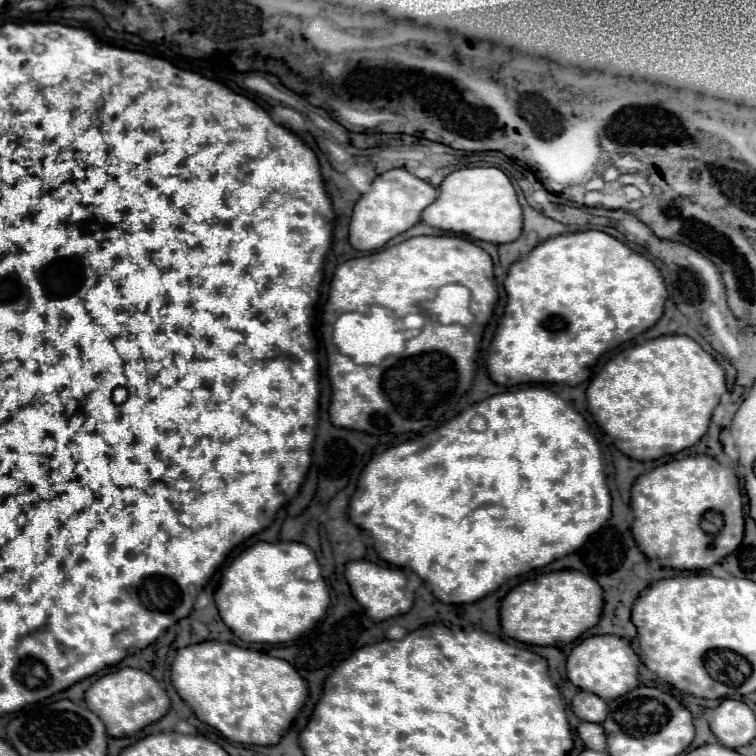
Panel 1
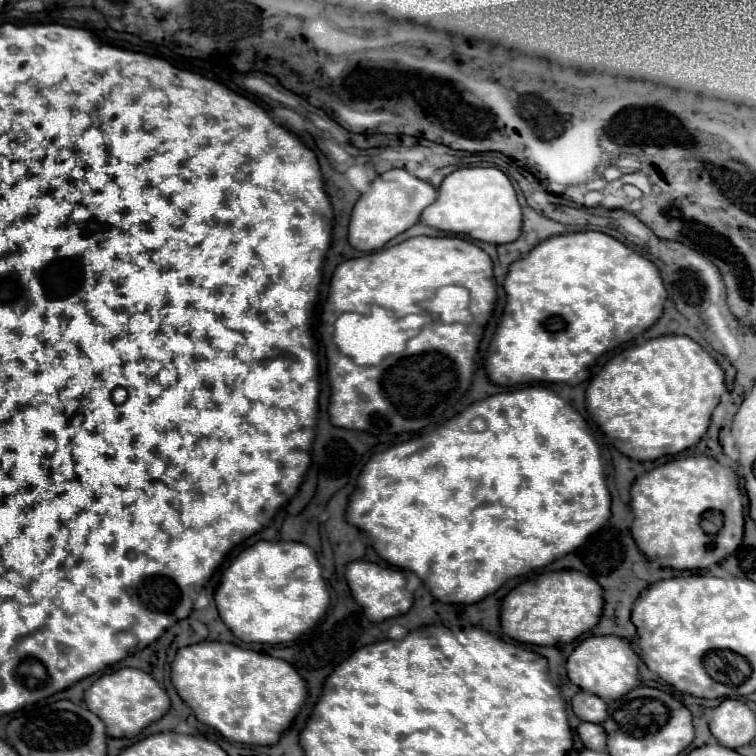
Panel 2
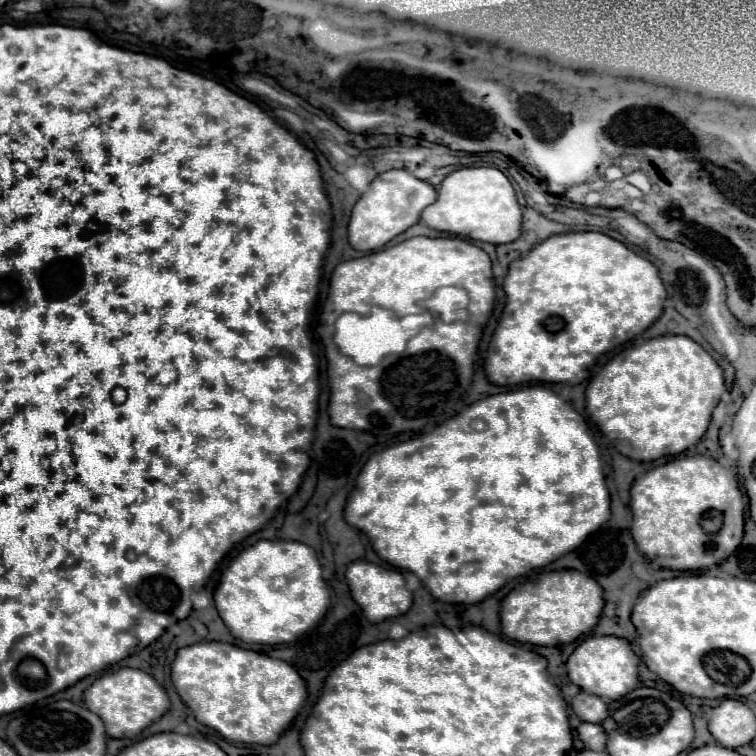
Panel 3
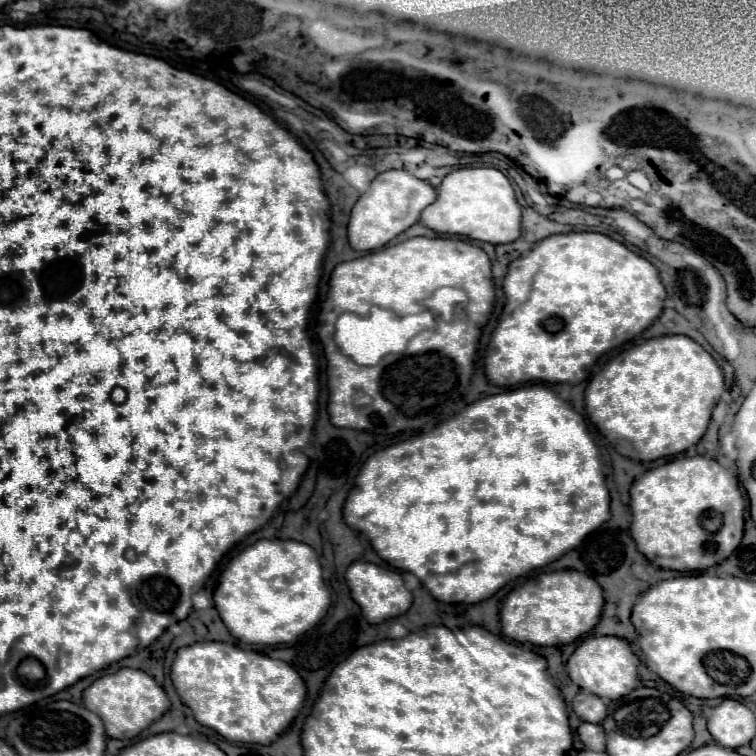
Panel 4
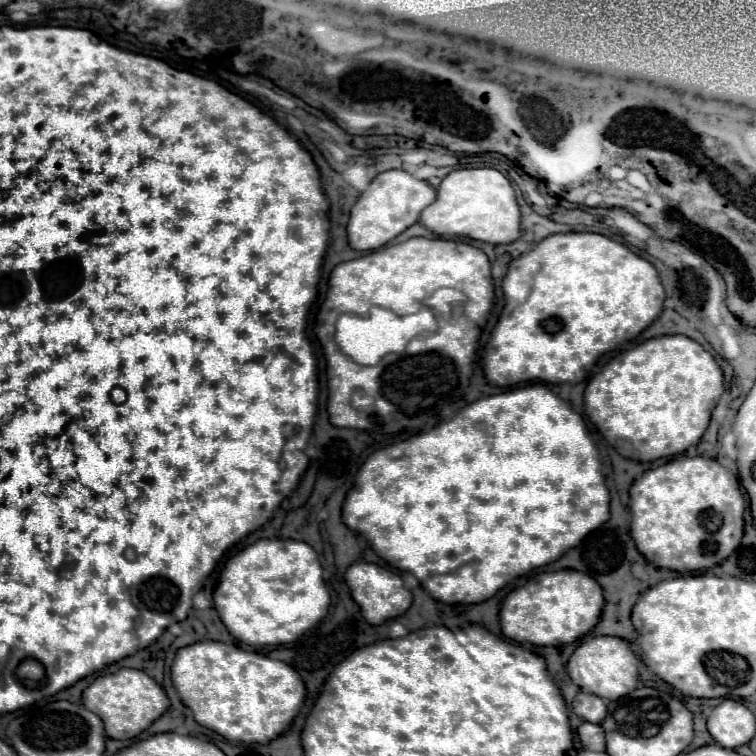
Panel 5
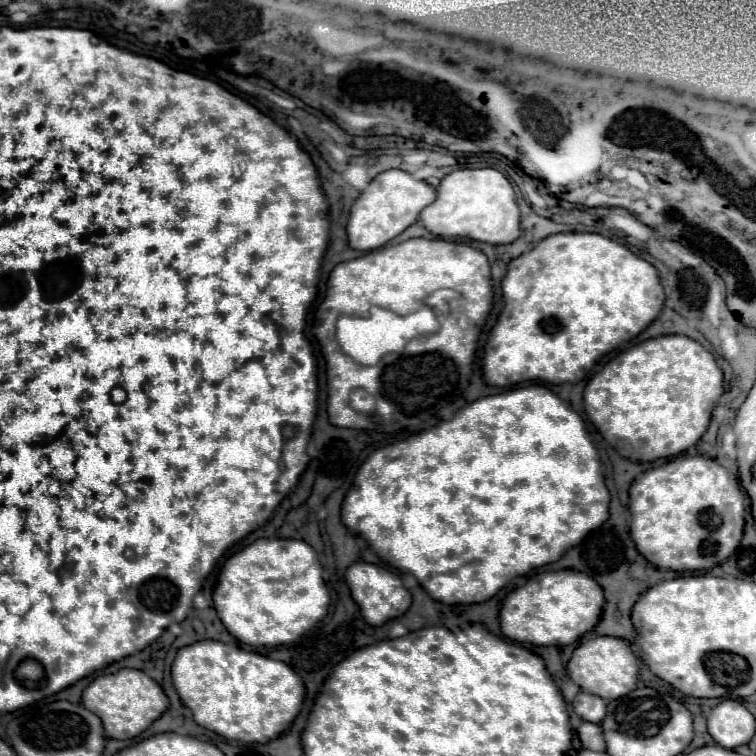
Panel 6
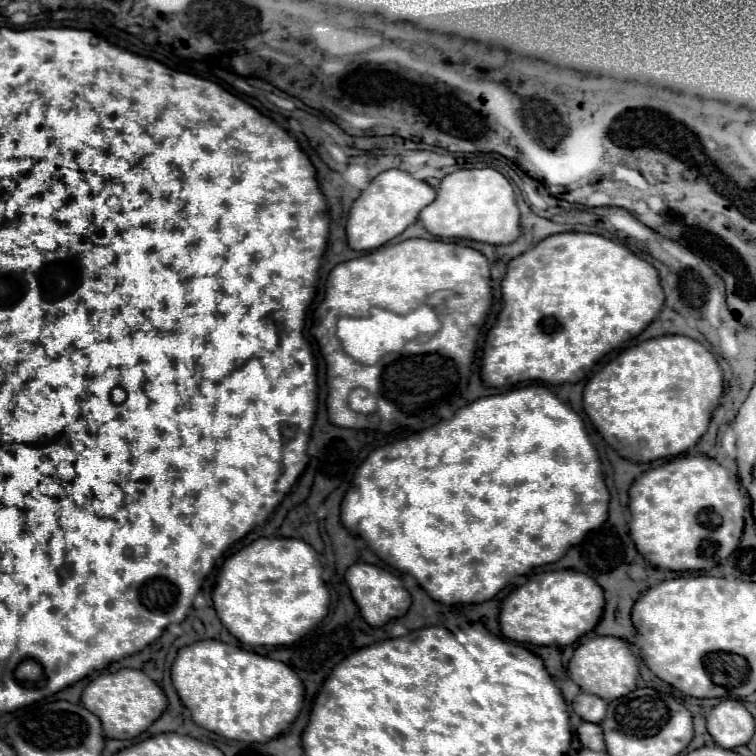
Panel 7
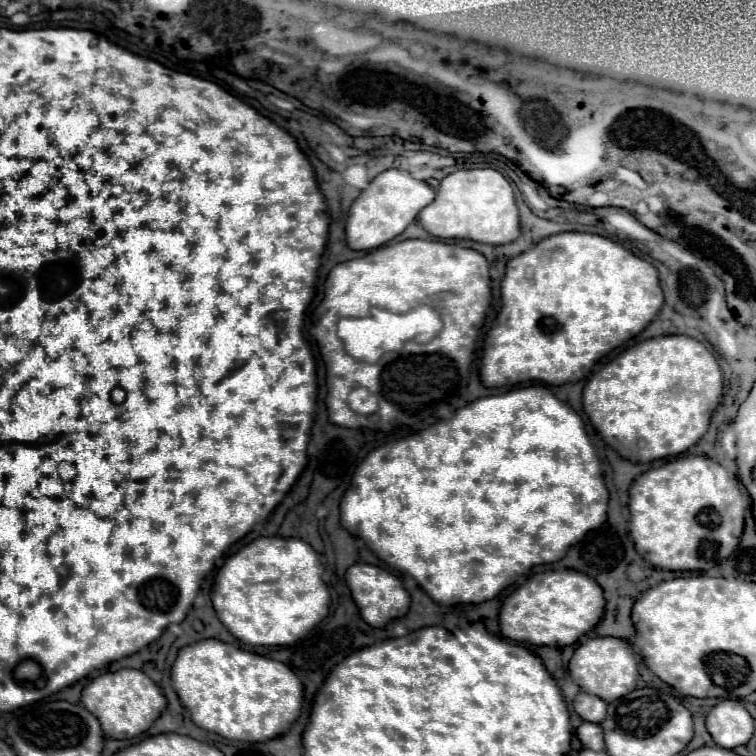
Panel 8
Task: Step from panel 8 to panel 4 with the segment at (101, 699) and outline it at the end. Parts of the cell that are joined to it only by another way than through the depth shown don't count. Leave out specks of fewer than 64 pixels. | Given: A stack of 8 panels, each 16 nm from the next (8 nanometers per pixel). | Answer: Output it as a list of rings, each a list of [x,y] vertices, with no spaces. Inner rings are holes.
[[[120,668],[114,674],[104,674],[96,678],[94,684],[84,690],[84,706],[102,718],[106,734],[110,738],[124,740],[138,736],[144,728],[156,722],[170,708],[170,700],[164,688],[158,686],[158,682],[146,672],[134,668]]]

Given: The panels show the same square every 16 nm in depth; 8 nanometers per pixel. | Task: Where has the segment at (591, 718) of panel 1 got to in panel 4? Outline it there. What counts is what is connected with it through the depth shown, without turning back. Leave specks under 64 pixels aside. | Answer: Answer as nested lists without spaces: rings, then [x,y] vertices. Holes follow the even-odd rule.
[[[586,692],[576,694],[576,698],[572,700],[572,708],[580,720],[592,722],[592,724],[600,724],[608,716],[606,702],[598,696],[586,694]]]

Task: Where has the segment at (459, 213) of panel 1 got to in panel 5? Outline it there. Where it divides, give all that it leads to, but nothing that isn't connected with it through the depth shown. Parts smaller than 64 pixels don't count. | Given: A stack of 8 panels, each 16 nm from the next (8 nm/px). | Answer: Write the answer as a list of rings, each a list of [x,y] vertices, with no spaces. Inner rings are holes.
[[[460,168],[438,186],[438,198],[420,214],[420,222],[440,236],[466,236],[490,244],[510,244],[520,236],[520,206],[508,178],[496,168]]]

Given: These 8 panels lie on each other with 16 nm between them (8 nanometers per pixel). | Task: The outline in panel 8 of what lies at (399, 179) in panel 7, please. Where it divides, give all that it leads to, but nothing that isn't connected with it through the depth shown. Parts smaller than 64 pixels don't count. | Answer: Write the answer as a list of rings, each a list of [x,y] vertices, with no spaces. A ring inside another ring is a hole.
[[[386,170],[378,174],[370,186],[354,200],[346,222],[346,242],[352,250],[372,250],[402,234],[416,222],[420,210],[434,200],[434,188],[422,180],[412,178],[402,170]]]

